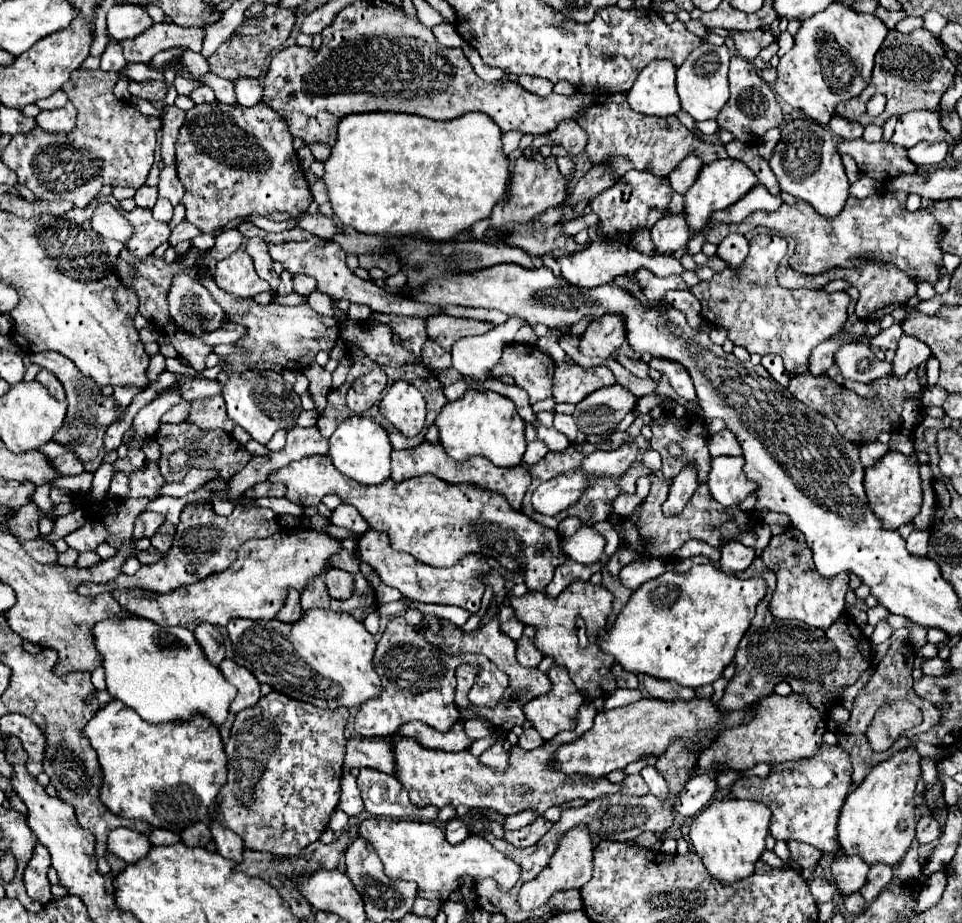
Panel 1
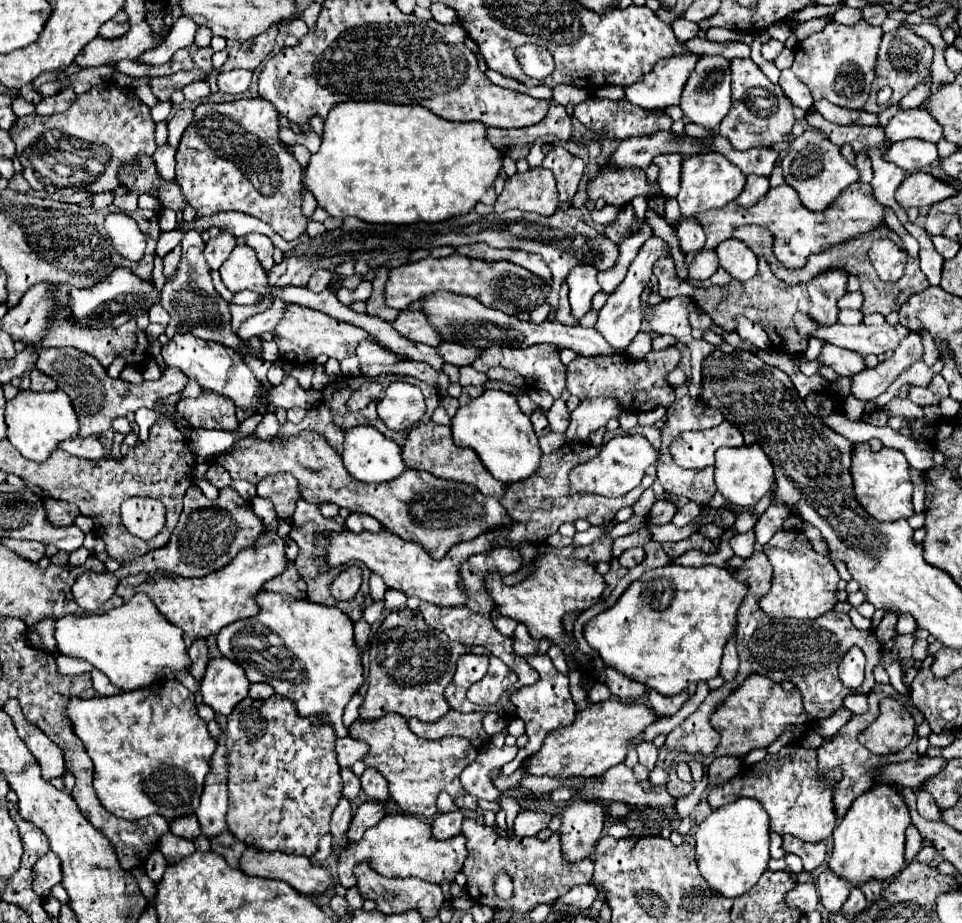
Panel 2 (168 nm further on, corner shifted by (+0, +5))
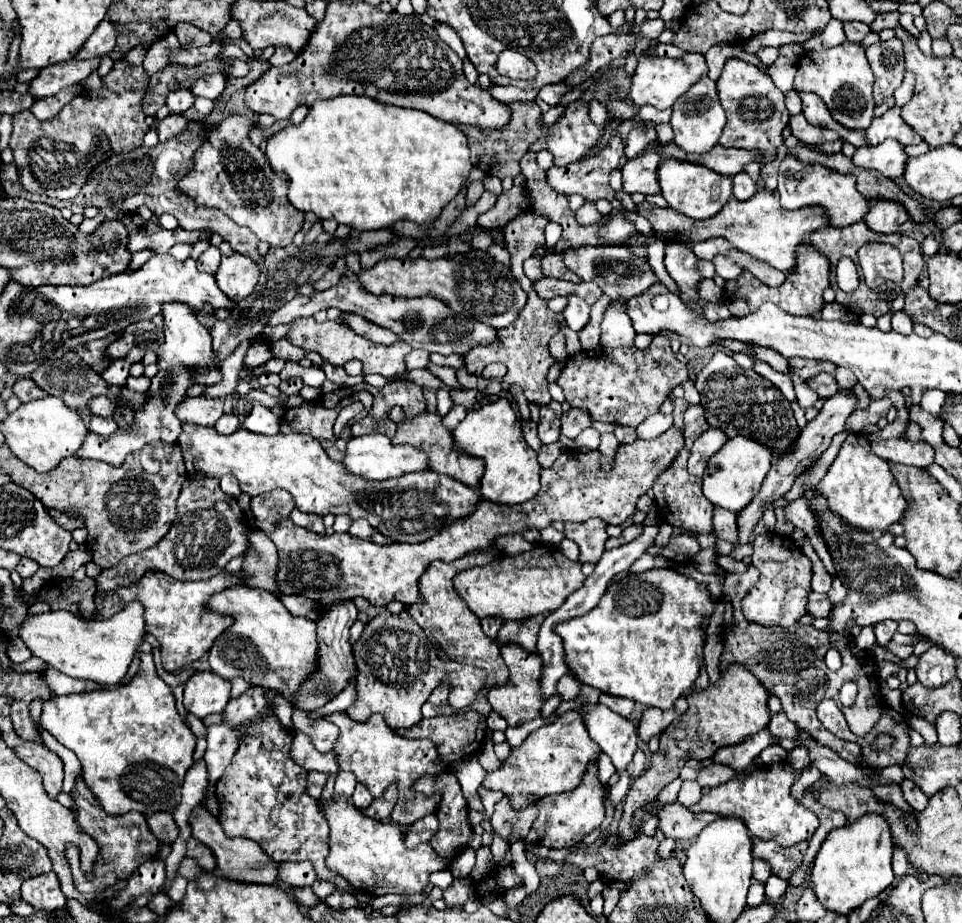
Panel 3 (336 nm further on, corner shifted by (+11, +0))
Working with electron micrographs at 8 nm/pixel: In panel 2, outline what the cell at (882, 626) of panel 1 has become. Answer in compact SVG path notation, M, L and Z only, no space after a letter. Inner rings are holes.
M886 612L886 614L884 614L882 622L880 622L878 628L874 630L874 634L876 634L876 638L878 638L880 644L884 644L886 640L890 640L890 638L896 634L896 630L894 630L896 620L898 620L898 616L896 616L894 612Z

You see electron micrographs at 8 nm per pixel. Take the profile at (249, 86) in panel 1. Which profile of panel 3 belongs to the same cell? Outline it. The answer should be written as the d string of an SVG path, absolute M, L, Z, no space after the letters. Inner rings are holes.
M221 73L203 75L203 77L199 77L199 79L193 83L191 93L193 93L195 97L205 97L205 99L215 101L215 99L223 93L225 83L227 83L227 79L225 79L225 75L221 75Z

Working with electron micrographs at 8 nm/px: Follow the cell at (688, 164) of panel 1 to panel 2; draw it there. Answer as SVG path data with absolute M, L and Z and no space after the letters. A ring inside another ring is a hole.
M662 154L654 158L654 164L660 166L658 184L664 196L678 196L680 190L680 170L682 170L682 154Z

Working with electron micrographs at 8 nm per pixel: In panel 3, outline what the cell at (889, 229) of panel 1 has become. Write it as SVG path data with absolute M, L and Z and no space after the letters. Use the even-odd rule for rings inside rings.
M761 189L757 191L749 201L737 201L731 197L727 205L713 217L697 221L691 217L685 217L683 213L671 209L671 207L657 207L651 203L635 205L637 213L649 219L651 227L659 233L665 233L671 239L687 241L687 243L699 243L711 237L723 237L733 243L735 249L745 251L753 255L755 259L769 263L771 267L779 271L789 271L795 265L795 247L813 231L827 227L827 217L823 215L823 209L819 207L801 207L795 211L787 211L779 205L779 193Z

